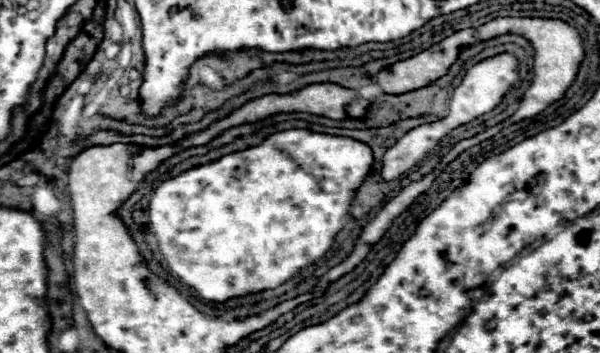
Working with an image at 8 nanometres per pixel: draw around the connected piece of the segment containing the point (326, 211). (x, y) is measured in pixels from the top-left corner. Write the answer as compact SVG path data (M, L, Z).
M302 128L282 130L274 136L268 136L258 146L250 146L246 150L226 154L226 156L210 162L210 164L188 168L188 170L180 172L178 176L172 176L172 178L160 182L160 186L154 190L154 194L148 202L148 228L154 232L154 236L158 240L158 248L164 256L164 267L167 271L184 284L188 284L190 288L194 288L206 302L226 302L230 298L248 296L248 294L256 294L256 292L262 292L262 290L278 288L284 282L288 282L290 278L294 278L300 270L312 266L316 260L320 260L332 248L336 234L344 226L344 218L348 216L352 200L354 200L358 188L362 186L362 182L368 178L372 164L374 164L372 148L364 142L354 140L354 138L318 134L318 132L302 130Z

